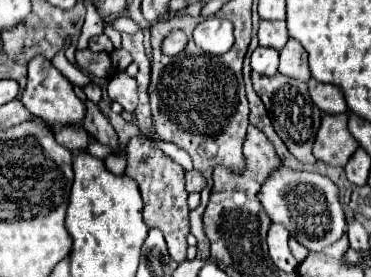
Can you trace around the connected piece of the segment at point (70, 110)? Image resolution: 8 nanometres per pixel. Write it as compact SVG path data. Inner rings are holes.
M40 55L28 63L28 85L20 101L32 115L44 119L48 125L78 125L86 117L86 105L76 97L70 81Z

